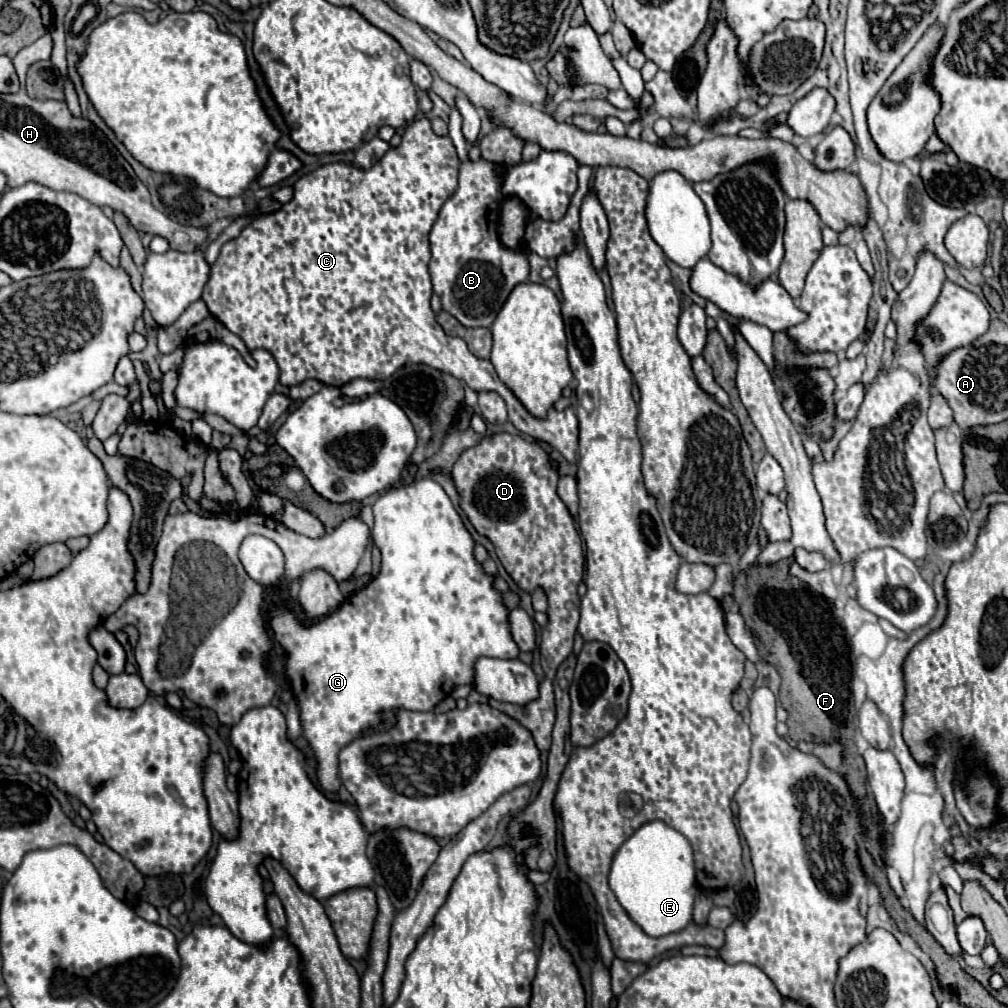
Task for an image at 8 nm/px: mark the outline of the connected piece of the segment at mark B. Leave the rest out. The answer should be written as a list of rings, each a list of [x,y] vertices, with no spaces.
[[[488,160],[460,164],[460,184],[450,200],[444,202],[430,230],[430,276],[442,308],[464,328],[490,328],[510,292],[528,280],[530,264],[522,248],[506,248],[498,236],[500,190],[508,164]]]

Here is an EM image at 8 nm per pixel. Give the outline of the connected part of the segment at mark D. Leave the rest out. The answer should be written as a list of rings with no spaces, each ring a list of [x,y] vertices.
[[[500,432],[486,436],[478,446],[464,450],[452,466],[452,478],[460,494],[462,510],[470,518],[472,526],[492,540],[500,562],[514,582],[528,592],[542,586],[548,594],[550,620],[540,632],[540,666],[546,674],[540,682],[540,698],[526,706],[490,700],[494,708],[514,716],[520,724],[530,728],[540,752],[548,752],[556,720],[552,678],[560,662],[572,652],[574,646],[580,616],[580,598],[576,588],[584,572],[580,534],[576,532],[566,504],[556,494],[556,464],[548,460],[546,452],[538,444],[508,432]]]

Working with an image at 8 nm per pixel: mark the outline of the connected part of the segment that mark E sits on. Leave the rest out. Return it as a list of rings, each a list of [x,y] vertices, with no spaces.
[[[658,820],[636,830],[616,852],[610,870],[610,888],[628,916],[644,928],[648,936],[666,936],[692,922],[696,896],[696,874],[692,848],[686,836]]]

